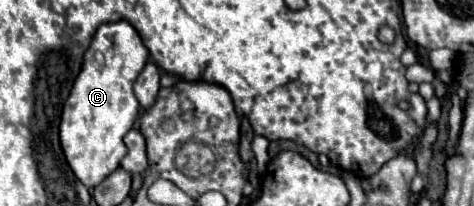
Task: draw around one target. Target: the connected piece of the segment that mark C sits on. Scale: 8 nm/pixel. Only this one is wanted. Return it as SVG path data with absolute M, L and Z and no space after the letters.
M124 20L102 24L84 54L82 72L62 110L60 146L68 166L84 186L98 186L112 174L126 154L124 136L132 130L140 104L134 96L134 80L148 62L148 50L138 32Z

